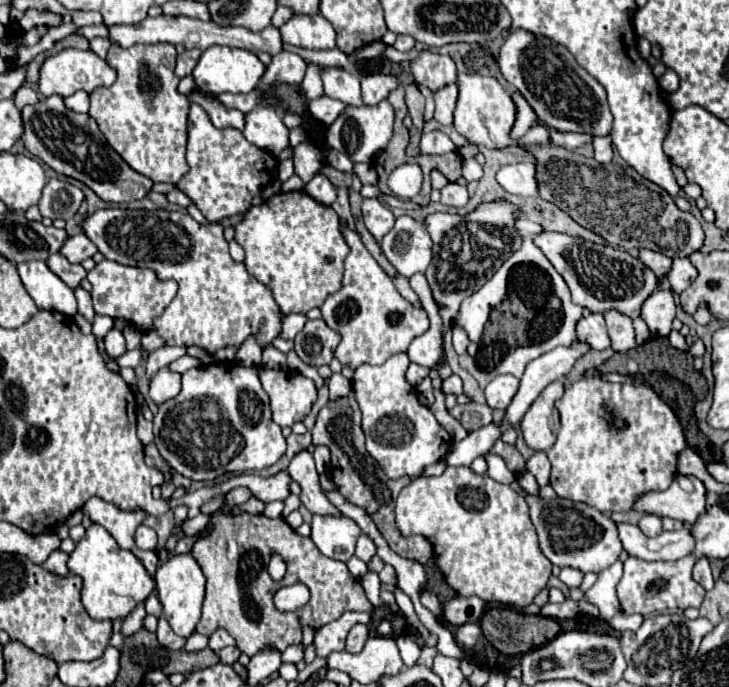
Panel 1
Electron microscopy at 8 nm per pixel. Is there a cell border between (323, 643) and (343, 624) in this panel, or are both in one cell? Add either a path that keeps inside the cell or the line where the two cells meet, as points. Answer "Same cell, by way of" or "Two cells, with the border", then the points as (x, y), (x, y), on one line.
Same cell, by way of (326, 645)

